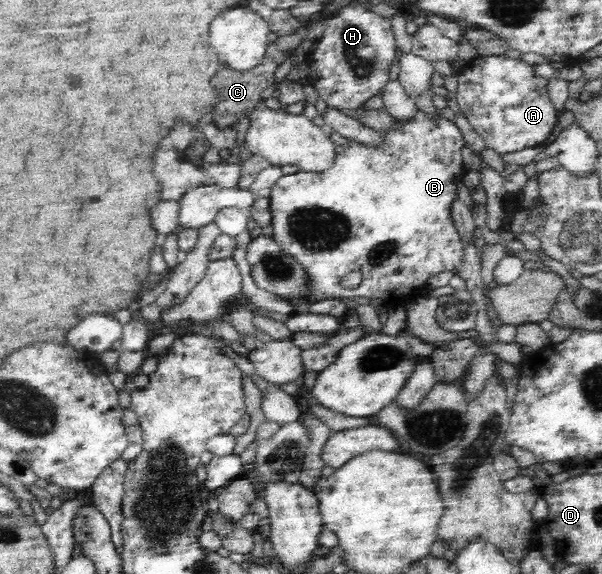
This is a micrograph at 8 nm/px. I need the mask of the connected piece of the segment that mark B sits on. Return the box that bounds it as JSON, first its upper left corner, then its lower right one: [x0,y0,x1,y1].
[270,109,469,309]

